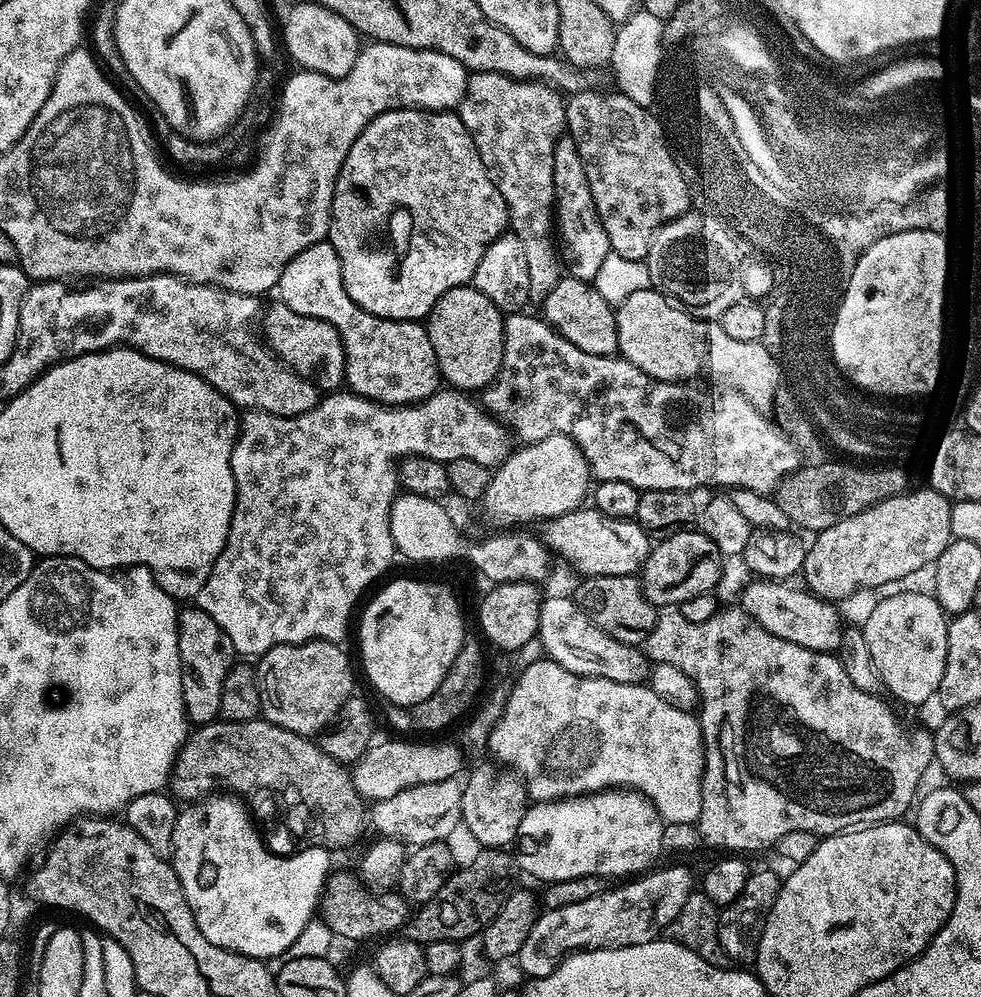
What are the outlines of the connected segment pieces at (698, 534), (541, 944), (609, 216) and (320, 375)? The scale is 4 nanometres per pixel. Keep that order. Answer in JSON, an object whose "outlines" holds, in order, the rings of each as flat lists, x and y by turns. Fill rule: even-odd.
{"outlines":[[[699,530,676,532,653,543,638,572,638,588,649,603,679,606,686,598,712,592,720,580,720,556,715,544]],[[682,865,664,868,661,872,649,871,639,878,629,879,621,888,609,887,607,891,577,905,547,909,537,915,526,942,518,957,525,977,539,978,550,974,565,956,594,948,621,948,631,944,645,944,657,939,668,923,678,918,686,898,694,890,692,872]],[[611,91,571,93,564,106,564,123,578,146,609,249,622,258,644,260,654,228,680,217,684,186,661,147,656,123,631,98]],[[280,304,280,320,272,324,272,344,270,348,280,363,312,381,320,390,336,390,345,383,344,379,344,347,340,335,330,322,322,322,313,316,303,316,290,306]]]}

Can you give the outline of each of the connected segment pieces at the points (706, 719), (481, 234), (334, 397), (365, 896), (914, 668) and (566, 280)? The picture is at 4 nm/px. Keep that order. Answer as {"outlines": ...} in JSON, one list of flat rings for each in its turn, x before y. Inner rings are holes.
{"outlines":[[[739,606,721,607,713,616,706,618,706,622,686,622,686,618,678,614,657,615,656,624,649,629,648,636,644,639,642,651,649,661,676,666,682,674,689,677,699,692,698,719,700,733,704,736,704,777,700,783,702,808,698,821,698,836,712,848,725,848,728,851,725,853,728,854,760,852,763,848,771,849,780,841,782,834,790,834,790,830,806,830,813,832,818,838,823,838,861,826,899,821,903,817,900,815,908,807,908,811,913,807,918,796,916,787,919,786,924,771,930,766,933,767,936,742,931,731,920,732,911,740,900,729,895,714,879,700,876,692,860,690,850,682,839,655,806,650,806,646,794,646,794,642,786,642,786,638,774,638,774,634,762,630,762,626,758,626,758,622,754,622,754,618,746,615,744,609]],[[392,108,375,116,358,134,356,141,350,146,346,158,340,167,340,173,332,195,332,217,328,219,328,243,334,246,340,263,342,282,346,286,346,294,362,310,387,320,423,321,436,304,438,298,451,288,465,287,471,281,474,270,478,266,478,258,486,250,494,238,498,238,509,227,508,207,488,173,488,167,482,162,478,150,472,141,472,135,460,121,459,115,452,110,429,110,426,108]],[[336,390,321,399,309,412,297,416,275,416,269,412,248,410,239,417,238,435,232,446,232,487,234,499,232,502,232,521,224,537,224,547,219,549,216,560,212,564,208,577,201,583,198,594,194,598,195,607,206,610,214,622,224,632,231,644,233,653,244,658,259,658,268,652,275,644,304,644,308,640,343,641,348,632,348,619,352,616,352,607,356,599,387,570,392,564,392,556,397,555,397,549,392,543,390,530,390,510,394,495,398,490,398,472,395,467,388,468,388,460,405,456,425,456,431,460,447,462,454,458,470,458,479,464,485,464,490,470,503,463,510,452,508,446,509,433,499,420,488,415,479,403,472,401,471,395,460,390,438,390,419,404,401,404,389,406,377,404,366,396,358,396,351,390]],[[333,871,327,877,326,887,322,892,322,910,324,906,322,919,329,930,337,937,345,936,348,940,362,940,366,936,383,937,402,929,410,917,408,901,399,894,388,894,381,898,377,893,369,890,364,883,358,883,353,873,352,876,348,872]],[[896,592,885,600,880,600,868,612,862,623,866,647,870,652,870,662,880,680,883,691,888,691,896,700,904,704,924,704,935,697,940,690,942,674,946,670,946,638,949,617,935,595,924,592]],[[565,275,550,290,550,294,542,301,542,316,561,336,564,336,574,346,599,356,609,355,616,348,616,320,613,305,607,304,591,283,576,280,573,276]]]}

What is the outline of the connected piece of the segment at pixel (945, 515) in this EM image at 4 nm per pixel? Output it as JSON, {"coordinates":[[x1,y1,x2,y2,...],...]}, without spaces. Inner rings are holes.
{"coordinates":[[924,486,917,492,905,490,899,496,871,504,853,516,834,522,834,526,823,528,815,533,813,540,816,541,807,545,804,554,802,577,807,591,813,596,821,596,823,600,841,602,847,596,854,595,859,588,880,588,883,584,892,584,895,580,904,580,914,575,919,568,927,569,935,565,942,550,946,550,948,543,954,539,950,530,951,509,952,504,947,496,935,492,931,486]]}

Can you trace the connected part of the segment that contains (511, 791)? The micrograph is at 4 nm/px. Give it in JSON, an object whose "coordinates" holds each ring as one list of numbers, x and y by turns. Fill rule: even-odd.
{"coordinates":[[484,764,481,768,474,769,468,780,463,781,464,793,460,807,462,824,465,829,468,827,468,832,477,840,477,845,485,849,507,849,515,841,518,826,530,806,530,797,521,781,511,771,496,768]]}

